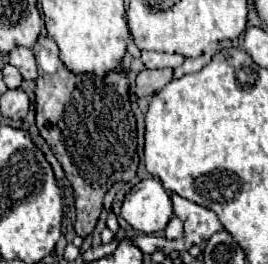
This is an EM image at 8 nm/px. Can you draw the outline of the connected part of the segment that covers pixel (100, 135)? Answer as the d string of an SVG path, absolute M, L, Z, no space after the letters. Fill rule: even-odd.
M41 36L35 42L33 54L39 68L35 88L35 122L39 134L45 138L55 158L63 166L65 178L71 182L77 210L75 232L85 238L97 224L109 184L117 180L129 182L137 172L139 156L135 144L135 116L131 112L127 92L127 74L115 70L105 78L97 78L93 74L75 76L65 68L59 58L57 44L47 36Z

